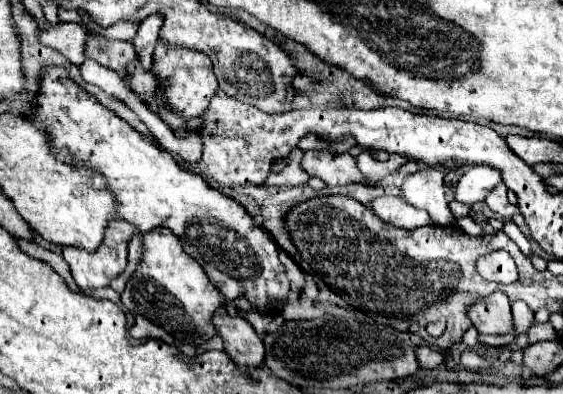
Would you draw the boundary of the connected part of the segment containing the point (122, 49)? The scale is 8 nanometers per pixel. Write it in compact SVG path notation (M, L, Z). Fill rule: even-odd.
M101 35L87 37L85 57L101 65L107 65L109 69L115 69L121 79L125 79L125 65L131 61L137 61L131 41L109 41Z

